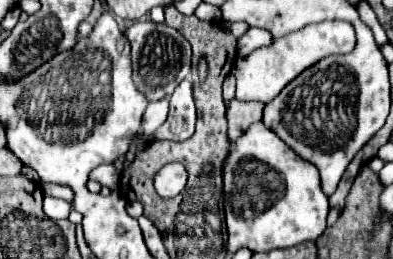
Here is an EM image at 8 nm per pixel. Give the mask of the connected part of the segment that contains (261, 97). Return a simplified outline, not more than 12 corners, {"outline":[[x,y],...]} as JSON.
{"outline":[[323,21],[237,59],[237,99],[273,101],[297,75],[355,49]]}

